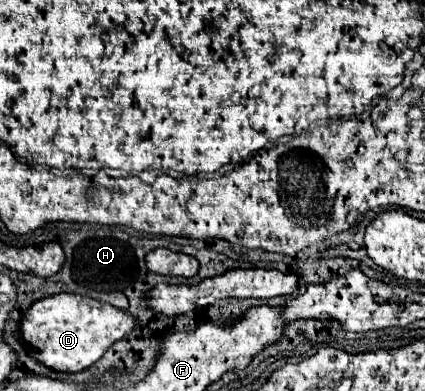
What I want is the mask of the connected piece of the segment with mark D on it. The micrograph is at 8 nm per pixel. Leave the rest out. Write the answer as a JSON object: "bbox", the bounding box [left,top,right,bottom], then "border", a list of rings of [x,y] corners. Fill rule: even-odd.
{"bbox":[21,293,137,373],"border":[[[59,293],[31,305],[21,321],[21,337],[39,363],[55,371],[75,373],[101,359],[115,341],[133,331],[133,325],[137,325],[137,321],[123,309],[113,309],[113,305],[77,293]]]}

